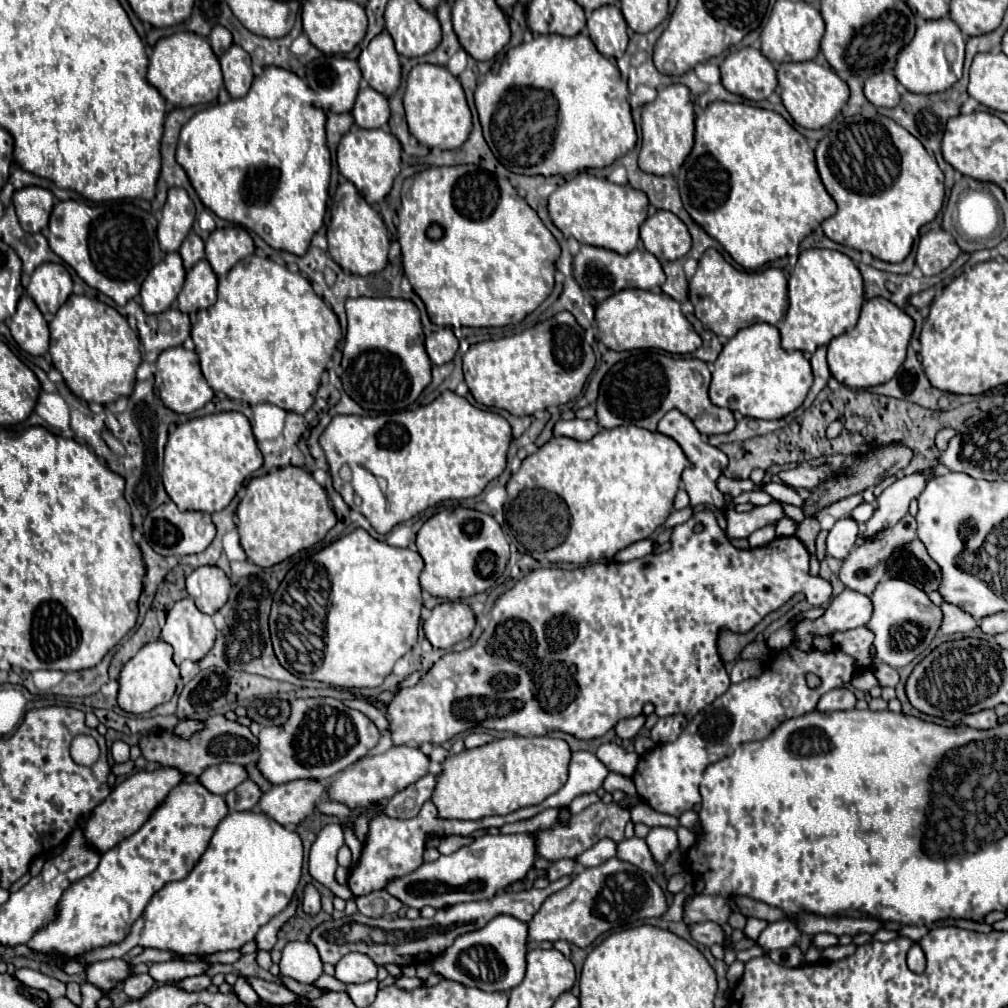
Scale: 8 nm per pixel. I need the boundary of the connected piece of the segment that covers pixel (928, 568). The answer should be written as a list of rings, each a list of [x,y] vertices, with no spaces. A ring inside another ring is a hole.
[[[914,539],[910,545],[900,549],[898,553],[894,553],[894,557],[888,563],[888,571],[894,577],[902,577],[902,579],[914,583],[916,587],[924,589],[926,593],[938,589],[940,581],[942,581],[940,567],[936,565],[936,561],[932,561],[932,557],[928,555],[928,551],[924,549],[924,543],[920,539]]]

